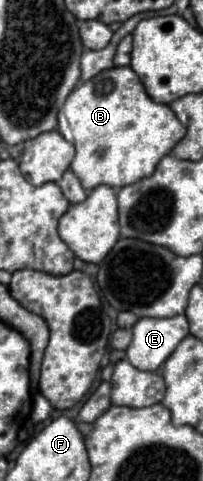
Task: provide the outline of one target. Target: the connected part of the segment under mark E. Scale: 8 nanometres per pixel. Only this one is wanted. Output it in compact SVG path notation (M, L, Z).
M186 316L140 318L134 324L134 336L126 350L126 356L138 370L156 372L186 336Z

